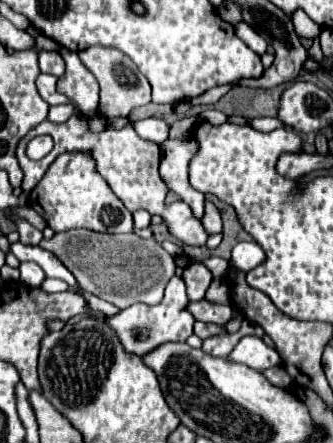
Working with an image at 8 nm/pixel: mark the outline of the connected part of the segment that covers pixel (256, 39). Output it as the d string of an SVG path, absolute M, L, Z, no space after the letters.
M239 22L237 26L235 26L235 32L237 32L237 36L253 50L253 52L257 52L257 54L265 54L268 47L268 41L261 34L257 34L247 22Z

